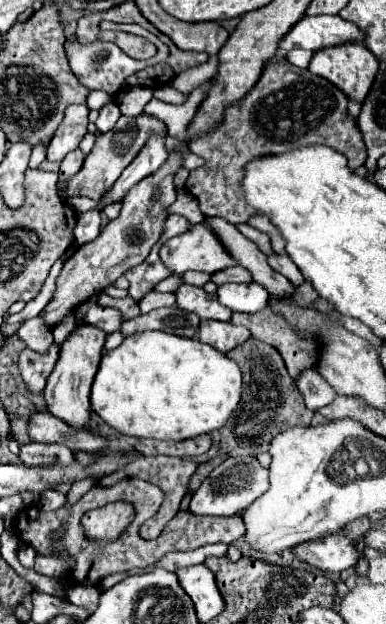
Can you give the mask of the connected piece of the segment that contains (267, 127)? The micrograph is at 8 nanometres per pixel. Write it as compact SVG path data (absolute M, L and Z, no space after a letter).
M270 62L264 66L254 88L240 102L226 106L222 122L190 142L190 152L198 154L204 166L190 172L186 188L198 200L204 216L220 216L230 224L246 222L256 210L240 194L244 164L256 158L256 154L282 154L306 144L332 146L348 158L350 168L366 162L366 146L356 120L348 114L344 92L308 70L300 70L288 62Z

